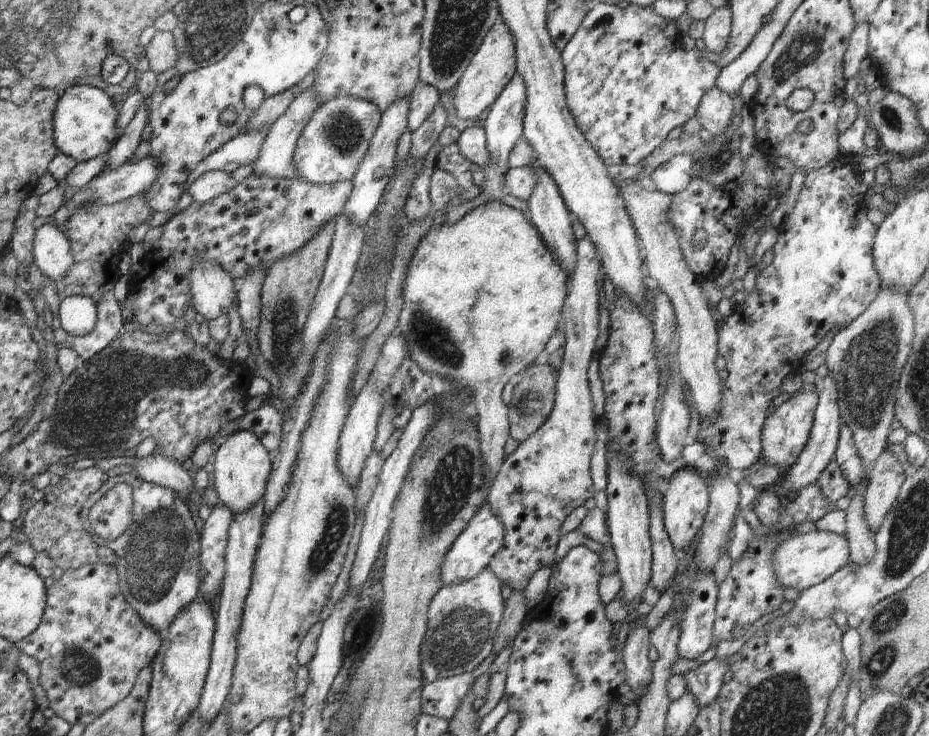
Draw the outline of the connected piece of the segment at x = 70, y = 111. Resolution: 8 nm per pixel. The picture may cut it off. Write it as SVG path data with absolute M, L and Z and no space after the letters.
M89 85L70 87L60 95L54 112L54 144L59 153L74 158L77 164L108 153L119 138L118 114L115 103L104 90Z

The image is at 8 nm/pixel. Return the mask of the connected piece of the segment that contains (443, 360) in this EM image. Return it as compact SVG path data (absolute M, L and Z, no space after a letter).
M490 201L468 212L456 224L443 223L442 225L433 226L420 240L417 251L408 264L406 270L406 282L404 282L404 290L402 292L402 312L400 312L400 320L398 320L397 329L400 334L404 334L406 344L410 348L408 357L414 360L424 372L430 372L435 378L446 378L450 382L456 382L463 388L472 390L472 401L478 408L478 416L476 418L478 424L478 433L480 434L480 452L484 458L484 476L486 480L492 483L500 466L504 463L504 447L509 438L509 411L507 405L502 402L502 392L504 386L510 383L513 376L516 376L522 370L530 368L532 365L538 364L544 358L544 349L546 344L556 334L558 323L562 320L562 308L568 294L569 273L558 264L558 260L554 258L554 254L550 254L548 246L540 237L540 232L528 222L526 216L520 210L506 206L500 201Z

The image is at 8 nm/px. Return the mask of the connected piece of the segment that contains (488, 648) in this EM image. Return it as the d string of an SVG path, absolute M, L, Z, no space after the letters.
M484 568L471 580L444 584L430 604L428 626L420 646L420 667L425 685L438 678L472 673L492 652L504 610L502 580L490 568Z

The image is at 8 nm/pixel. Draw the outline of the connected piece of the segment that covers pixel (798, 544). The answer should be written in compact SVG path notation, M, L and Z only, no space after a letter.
M816 530L809 534L796 534L784 540L776 548L772 562L774 562L776 580L784 586L784 589L794 588L804 591L831 578L851 562L849 543L845 535L832 532Z

